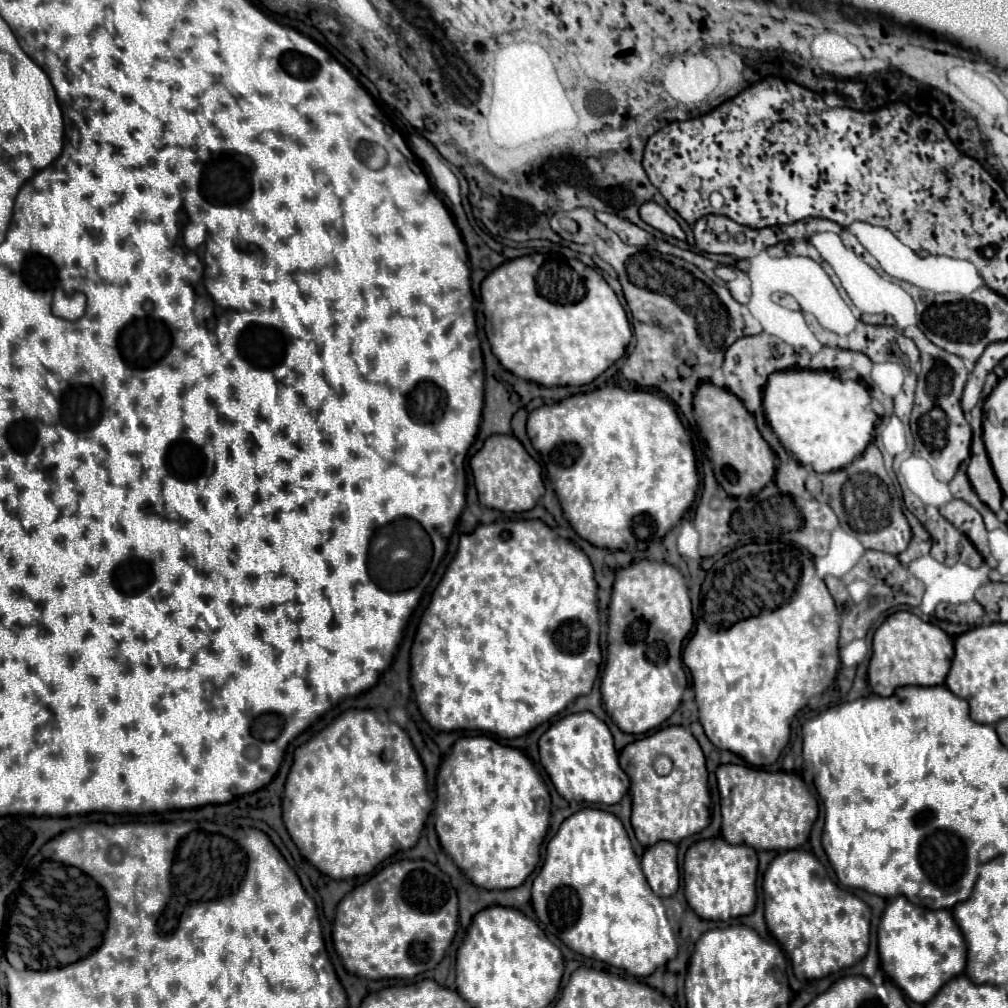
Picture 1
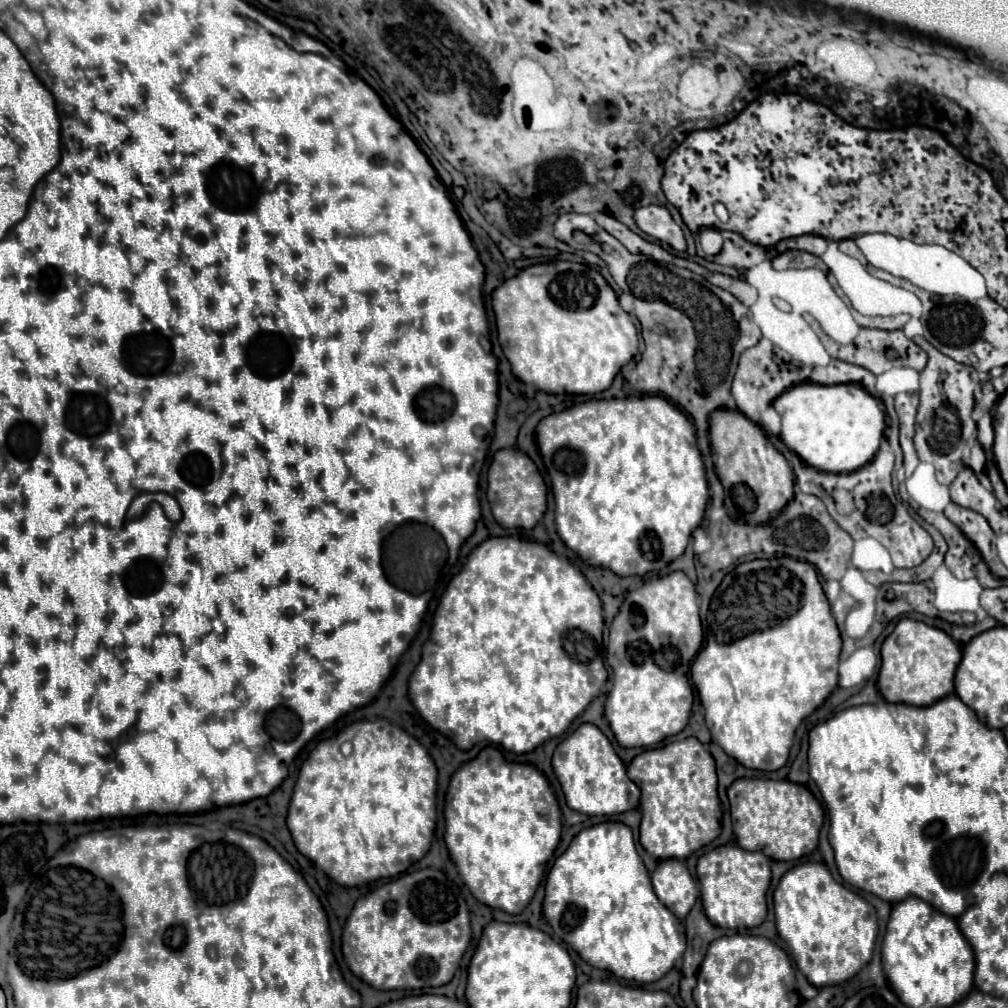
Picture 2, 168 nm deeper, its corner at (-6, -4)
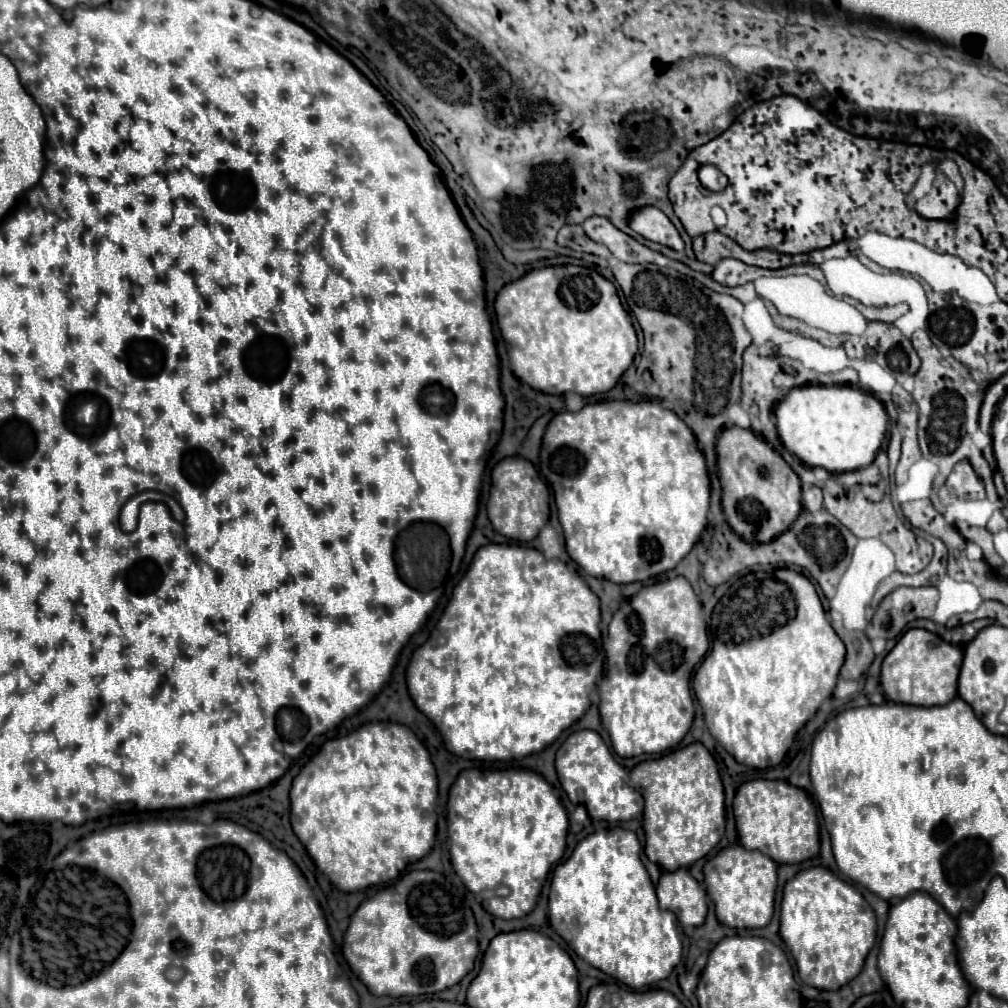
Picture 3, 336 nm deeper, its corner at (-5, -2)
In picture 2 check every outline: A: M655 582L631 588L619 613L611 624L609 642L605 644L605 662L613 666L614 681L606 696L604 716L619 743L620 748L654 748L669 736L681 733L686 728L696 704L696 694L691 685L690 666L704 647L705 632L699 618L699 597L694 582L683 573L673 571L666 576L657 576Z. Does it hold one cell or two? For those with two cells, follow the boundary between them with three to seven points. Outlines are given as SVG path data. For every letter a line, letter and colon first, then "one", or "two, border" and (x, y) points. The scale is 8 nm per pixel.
A: one

